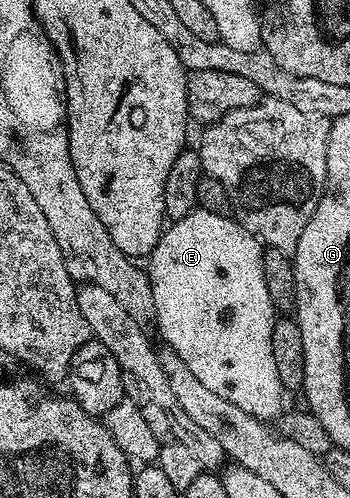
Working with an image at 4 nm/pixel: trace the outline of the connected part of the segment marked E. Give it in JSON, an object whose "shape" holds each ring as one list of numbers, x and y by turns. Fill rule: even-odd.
{"shape":[[195,210,181,220,172,221,161,233,155,250,147,258,147,264,149,264,147,271,149,285,153,291,153,312,155,317,157,316,158,326,161,327,164,343,172,348,175,354,179,354,179,358,183,358,183,362,187,362,187,370,191,370,191,374,195,374,195,378,199,378,199,382,203,382,203,386,207,386,207,390,219,394,219,398,227,398,227,402,239,406,239,410,247,410,247,414,251,414,256,420,272,422,273,419,276,421,282,415,283,389,279,382,279,374,275,370,275,354,271,354,271,330,275,313,273,313,273,296,269,293,269,280,265,277,265,260,261,257,261,252,263,253,261,241,252,236,232,215,220,216]]}

